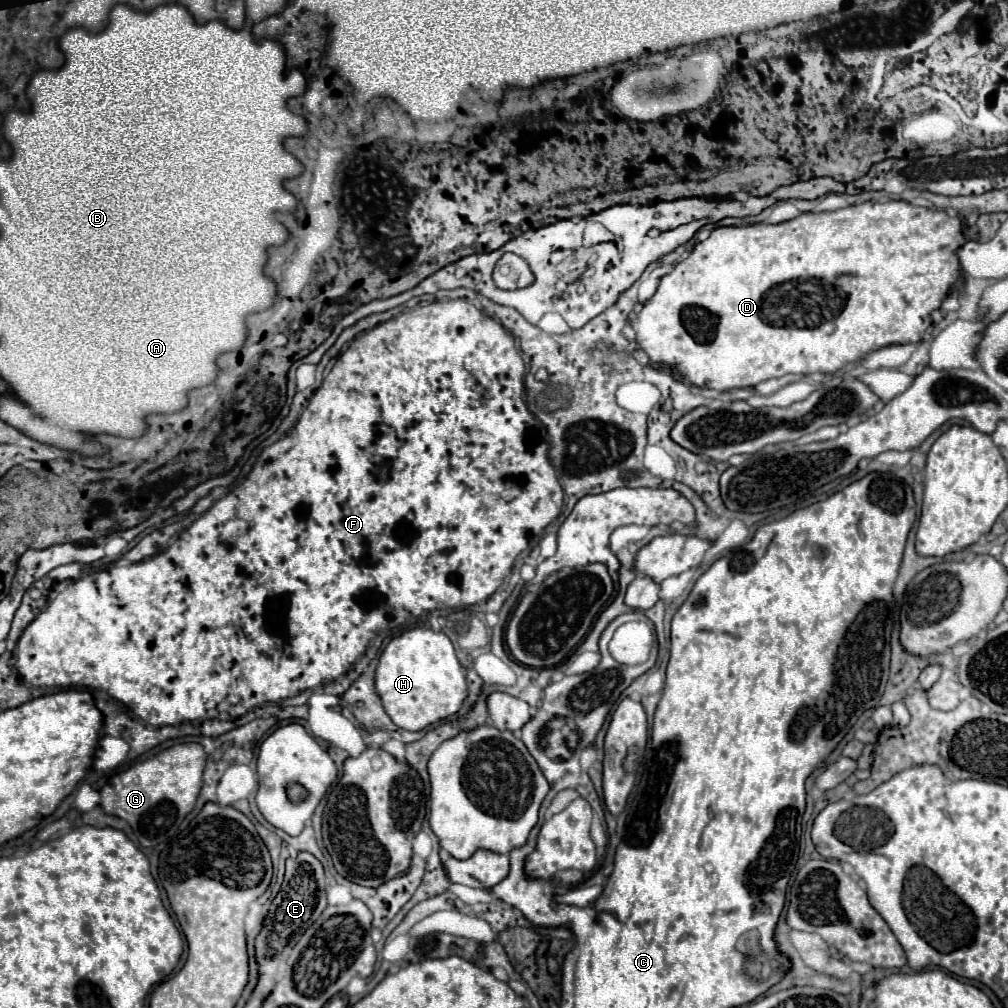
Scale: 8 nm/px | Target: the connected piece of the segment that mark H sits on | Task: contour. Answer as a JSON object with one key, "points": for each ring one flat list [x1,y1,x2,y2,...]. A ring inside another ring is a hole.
{"points":[[423,626,423,628,407,630,405,634,393,638,385,646,377,672,375,672,375,690,381,696,383,708,391,716,391,720,399,728,415,732,415,730,423,730,431,724,437,724,445,718,451,718,461,710,461,706,467,698,467,678,465,678,463,666,457,660,451,640,443,632,433,632,431,628]]}

